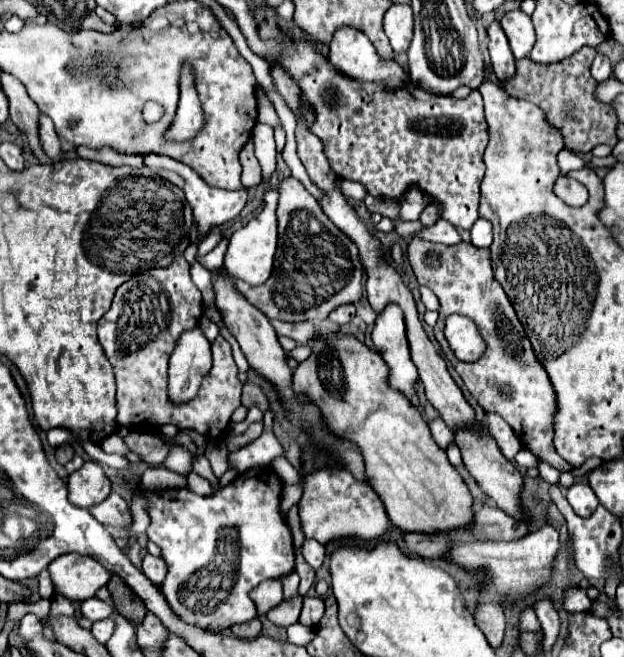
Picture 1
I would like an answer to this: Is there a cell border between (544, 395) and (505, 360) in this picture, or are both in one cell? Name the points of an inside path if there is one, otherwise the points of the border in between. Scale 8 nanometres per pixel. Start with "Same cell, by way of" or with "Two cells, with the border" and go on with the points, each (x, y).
Same cell, by way of (533, 387)

